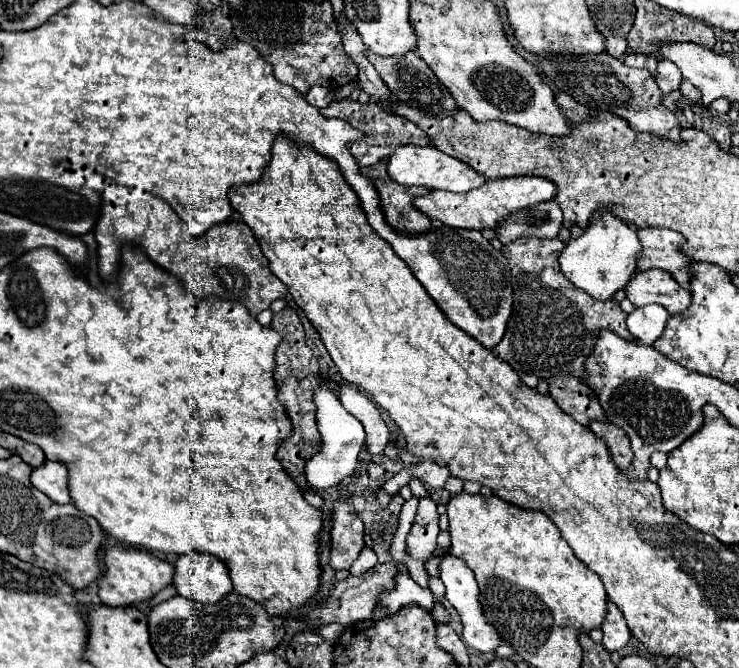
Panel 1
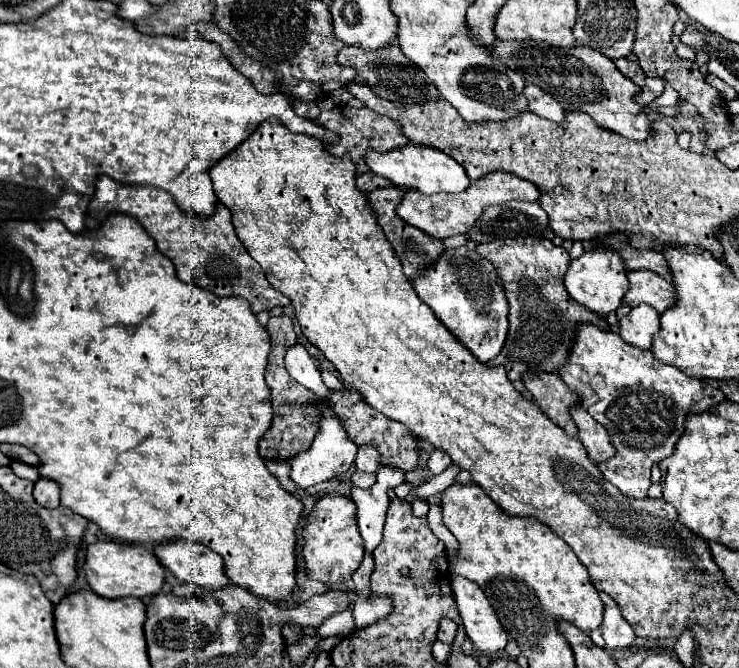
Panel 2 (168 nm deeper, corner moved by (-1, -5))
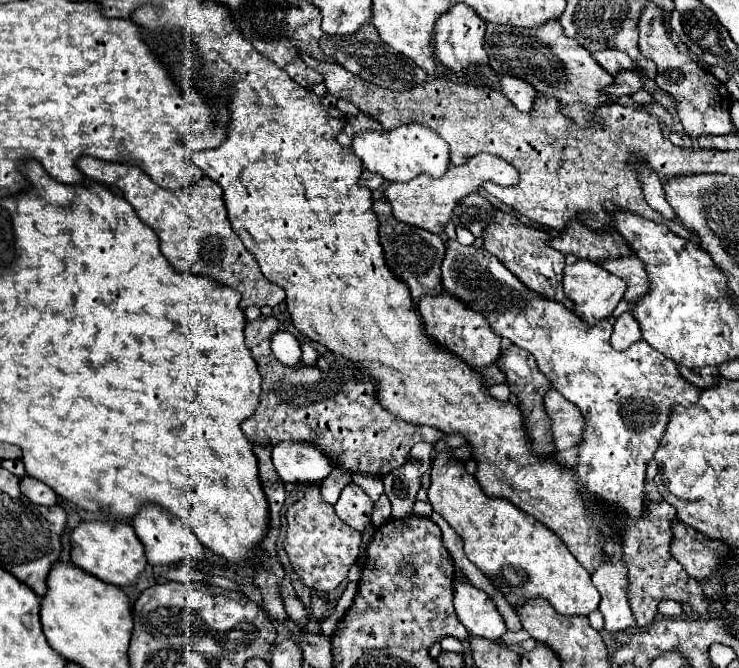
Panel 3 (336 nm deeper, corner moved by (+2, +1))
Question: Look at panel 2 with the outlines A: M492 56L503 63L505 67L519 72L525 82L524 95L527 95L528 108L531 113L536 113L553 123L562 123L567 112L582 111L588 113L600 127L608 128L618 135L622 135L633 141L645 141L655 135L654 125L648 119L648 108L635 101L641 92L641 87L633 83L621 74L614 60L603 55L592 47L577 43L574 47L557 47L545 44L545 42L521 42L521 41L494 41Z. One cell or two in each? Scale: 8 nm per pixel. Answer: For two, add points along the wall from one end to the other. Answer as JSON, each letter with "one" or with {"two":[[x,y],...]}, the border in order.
{"A":{"two":[[525,84],[532,82],[546,90],[567,111]]}}

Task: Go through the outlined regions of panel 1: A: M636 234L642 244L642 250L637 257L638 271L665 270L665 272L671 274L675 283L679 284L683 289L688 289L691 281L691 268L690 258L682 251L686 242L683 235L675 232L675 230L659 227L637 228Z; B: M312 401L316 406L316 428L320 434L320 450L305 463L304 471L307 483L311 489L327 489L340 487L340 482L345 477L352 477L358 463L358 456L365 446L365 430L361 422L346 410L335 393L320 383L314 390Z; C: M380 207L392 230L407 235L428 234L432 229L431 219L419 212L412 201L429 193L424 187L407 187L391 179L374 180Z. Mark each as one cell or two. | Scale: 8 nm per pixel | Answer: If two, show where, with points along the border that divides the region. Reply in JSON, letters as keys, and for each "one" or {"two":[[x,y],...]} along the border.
{"A":"one","B":"one","C":"one"}

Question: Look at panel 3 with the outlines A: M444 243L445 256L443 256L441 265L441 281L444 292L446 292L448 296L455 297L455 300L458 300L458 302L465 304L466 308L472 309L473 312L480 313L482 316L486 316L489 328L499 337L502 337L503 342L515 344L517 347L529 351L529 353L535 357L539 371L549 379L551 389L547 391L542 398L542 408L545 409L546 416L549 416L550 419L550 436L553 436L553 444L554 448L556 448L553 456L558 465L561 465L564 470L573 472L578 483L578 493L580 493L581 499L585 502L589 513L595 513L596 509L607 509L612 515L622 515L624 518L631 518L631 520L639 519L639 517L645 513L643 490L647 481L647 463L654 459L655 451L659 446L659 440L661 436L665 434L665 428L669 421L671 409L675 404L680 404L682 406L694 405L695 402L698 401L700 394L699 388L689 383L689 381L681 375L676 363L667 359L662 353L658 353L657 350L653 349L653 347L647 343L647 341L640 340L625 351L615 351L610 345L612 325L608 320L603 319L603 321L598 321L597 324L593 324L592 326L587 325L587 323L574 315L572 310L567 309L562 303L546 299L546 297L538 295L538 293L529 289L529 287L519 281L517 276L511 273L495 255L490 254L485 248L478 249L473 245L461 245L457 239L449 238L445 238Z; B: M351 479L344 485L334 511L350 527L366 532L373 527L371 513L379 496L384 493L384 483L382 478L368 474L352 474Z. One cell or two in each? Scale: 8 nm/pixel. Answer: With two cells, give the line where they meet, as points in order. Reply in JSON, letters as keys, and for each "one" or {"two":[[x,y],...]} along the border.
{"A":{"two":[[551,388],[580,410],[584,423],[580,439],[574,445],[556,450]]},"B":{"two":[[352,481],[360,487],[373,504]]}}

